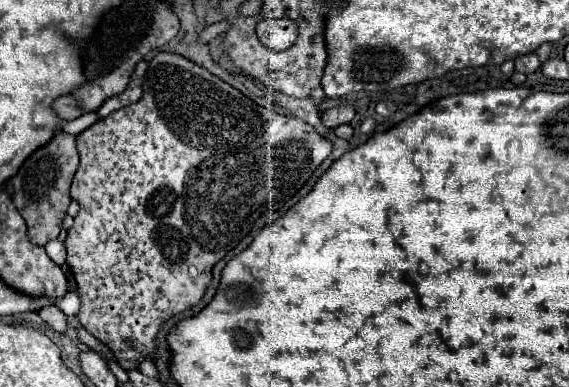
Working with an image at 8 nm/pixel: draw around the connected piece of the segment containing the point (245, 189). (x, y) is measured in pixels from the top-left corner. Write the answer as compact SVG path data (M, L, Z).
M159 52L149 62L143 80L143 96L135 104L111 112L107 118L101 118L95 126L89 126L85 132L81 132L77 136L77 150L81 156L81 164L71 184L71 198L79 202L79 212L75 216L73 228L67 230L67 240L65 240L67 264L71 266L73 278L77 282L77 292L81 294L83 300L77 318L81 320L87 332L91 332L95 338L105 342L115 352L115 358L123 370L137 370L143 360L153 360L157 356L155 338L161 326L175 314L193 308L203 298L207 286L211 284L213 266L221 258L225 258L229 248L235 248L247 236L251 226L261 216L261 206L265 206L267 200L287 202L293 194L297 194L301 186L309 180L309 176L317 170L317 166L331 154L331 142L325 140L321 134L317 134L315 128L309 126L307 122L299 118L279 116L273 110L255 104L245 94L235 90L231 84L219 80L217 76L197 66L195 62L179 54Z

